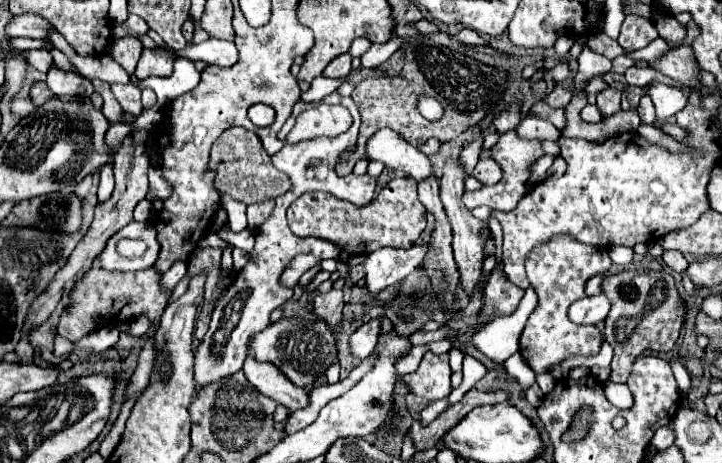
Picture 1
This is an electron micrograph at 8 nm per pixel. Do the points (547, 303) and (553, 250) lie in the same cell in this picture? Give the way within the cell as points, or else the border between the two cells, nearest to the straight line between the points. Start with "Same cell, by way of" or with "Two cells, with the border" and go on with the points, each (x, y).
Same cell, by way of (559, 257)

